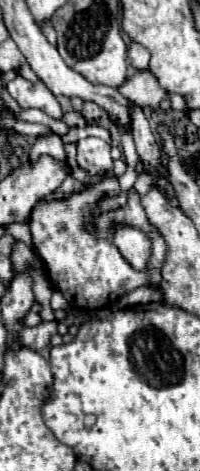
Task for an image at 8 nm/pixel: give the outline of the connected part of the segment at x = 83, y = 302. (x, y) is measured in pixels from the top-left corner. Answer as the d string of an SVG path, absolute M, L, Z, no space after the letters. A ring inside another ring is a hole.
M109 178L95 188L75 194L69 200L61 202L37 202L35 208L31 210L31 234L33 234L33 244L37 252L41 254L41 260L47 264L47 276L53 284L53 288L61 290L67 302L75 310L97 310L111 306L119 296L139 288L139 286L149 286L149 284L159 284L161 274L159 268L165 258L165 242L163 238L155 232L155 228L149 224L143 206L139 204L139 194L135 190L129 192L129 202L125 208L105 212L103 216L97 218L97 232L89 234L83 228L83 218L91 212L91 208L105 196L117 196L119 194L119 182L117 178ZM111 222L125 222L131 226L137 226L145 230L151 240L153 240L153 256L151 256L151 270L149 272L137 272L133 270L127 260L119 254L119 250L111 242L111 232L109 226Z

